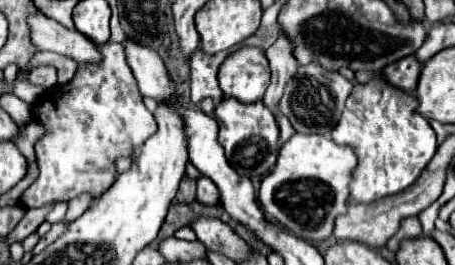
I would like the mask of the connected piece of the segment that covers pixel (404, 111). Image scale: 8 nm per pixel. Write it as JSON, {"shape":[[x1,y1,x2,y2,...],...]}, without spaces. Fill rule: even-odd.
{"shape":[[376,71,374,77,368,83,356,83,352,89,352,95,346,99,344,113,338,121,338,125,332,129,332,139,338,145,348,145,356,151,358,155,358,167,354,171,354,181,350,185,350,197,356,203,372,203,376,199,382,199,392,193,400,193,406,187,410,187,428,161,434,157,438,143,436,143,436,133,430,127,430,123,416,113,416,97,408,95,406,91,396,91,390,83,384,83,382,71]]}

